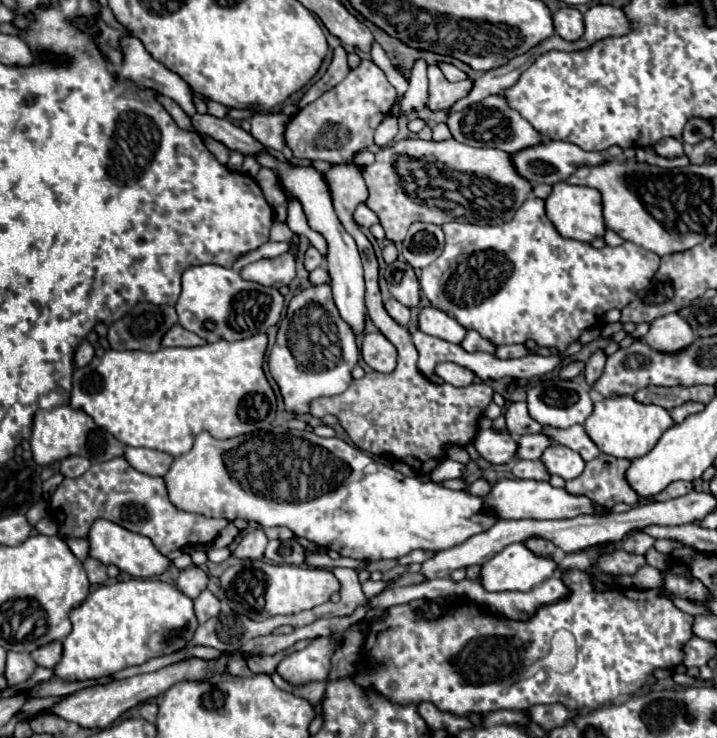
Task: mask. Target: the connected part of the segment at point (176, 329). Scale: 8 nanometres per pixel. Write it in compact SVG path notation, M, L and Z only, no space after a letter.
M173 325L173 329L169 329L165 337L161 337L161 347L197 347L197 345L205 345L205 339L183 329L181 325Z

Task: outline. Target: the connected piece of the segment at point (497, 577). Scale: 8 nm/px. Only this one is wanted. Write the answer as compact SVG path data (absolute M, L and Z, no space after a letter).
M513 543L483 563L479 577L487 591L529 591L555 571L553 557L537 557L525 543Z

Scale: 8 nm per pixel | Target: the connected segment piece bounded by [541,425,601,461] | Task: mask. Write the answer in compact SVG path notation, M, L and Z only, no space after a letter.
M543 425L541 433L547 435L551 443L559 443L559 445L565 445L565 447L577 451L585 461L591 461L593 457L601 455L597 445L585 433L583 425L571 425L569 429L553 429L553 427Z

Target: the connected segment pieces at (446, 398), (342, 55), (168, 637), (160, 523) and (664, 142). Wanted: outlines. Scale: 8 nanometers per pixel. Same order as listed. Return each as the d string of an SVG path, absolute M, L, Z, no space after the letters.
M339 163L331 165L325 173L325 183L333 199L333 209L337 217L343 217L345 231L355 239L363 269L365 269L365 303L367 313L375 327L397 347L399 361L393 373L375 373L371 371L367 379L357 379L349 385L349 389L341 395L321 397L311 401L311 415L335 415L341 427L349 433L351 441L361 449L375 457L385 459L399 459L411 465L417 473L431 473L431 469L445 457L443 449L447 445L465 445L477 433L477 419L481 417L483 409L493 399L493 389L487 383L473 383L467 387L453 387L453 385L433 385L417 371L417 349L411 341L411 335L405 327L397 325L385 311L381 293L379 293L379 265L375 251L369 239L361 233L359 225L353 221L351 213L359 203L367 199L367 187L361 177L361 167L355 163Z
M337 47L337 49L333 51L333 61L331 61L329 69L325 71L325 75L303 95L303 99L299 101L297 107L301 109L301 107L305 107L305 105L309 105L311 101L319 99L325 91L329 91L329 89L333 89L337 83L341 83L341 81L347 77L347 73L349 73L347 53L345 53L343 47Z
M129 579L117 581L113 585L101 585L93 593L89 593L79 607L71 609L69 621L73 629L63 641L61 661L53 667L53 677L63 681L99 679L131 665L143 665L153 657L177 653L193 637L199 625L193 613L193 601L185 597L185 593L181 593L177 587L159 579Z
M123 457L93 463L77 479L63 479L63 483L51 495L49 507L51 517L59 525L59 537L87 539L93 521L105 517L129 531L147 535L163 555L169 555L171 551L187 545L209 545L229 523L227 519L209 519L197 513L179 511L167 499L167 491L161 477L151 477L135 471Z
M673 137L661 139L657 145L653 145L653 149L657 151L657 155L667 157L667 159L675 159L675 157L681 157L681 155L683 155L683 145L681 145L681 141L677 141L677 139L673 139Z

